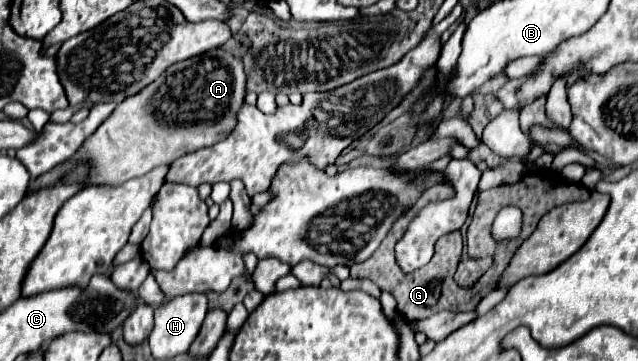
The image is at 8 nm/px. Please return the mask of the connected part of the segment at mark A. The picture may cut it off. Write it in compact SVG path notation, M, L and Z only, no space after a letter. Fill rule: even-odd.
M213 49L205 55L175 63L159 79L143 87L137 95L123 99L117 109L97 127L97 131L83 141L73 159L67 159L59 163L59 167L33 179L29 191L57 185L79 165L87 167L85 185L111 187L123 185L129 179L143 177L159 165L171 165L181 155L223 141L237 123L235 115L243 105L243 95L243 63L223 49ZM155 93L161 95L161 99L157 99L157 113L151 105ZM173 115L177 115L175 121Z

